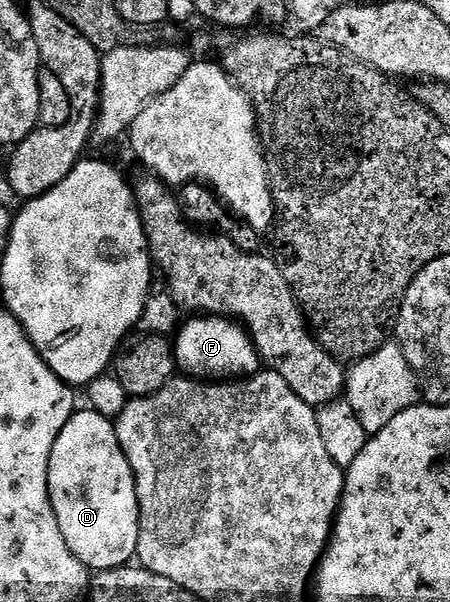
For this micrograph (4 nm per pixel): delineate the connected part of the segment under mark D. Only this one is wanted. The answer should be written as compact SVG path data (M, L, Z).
M92 409L74 410L63 425L63 433L51 449L49 462L49 496L59 521L59 533L67 541L67 549L90 572L110 571L134 562L139 541L139 501L131 465L119 445L117 429L112 418L101 416Z

